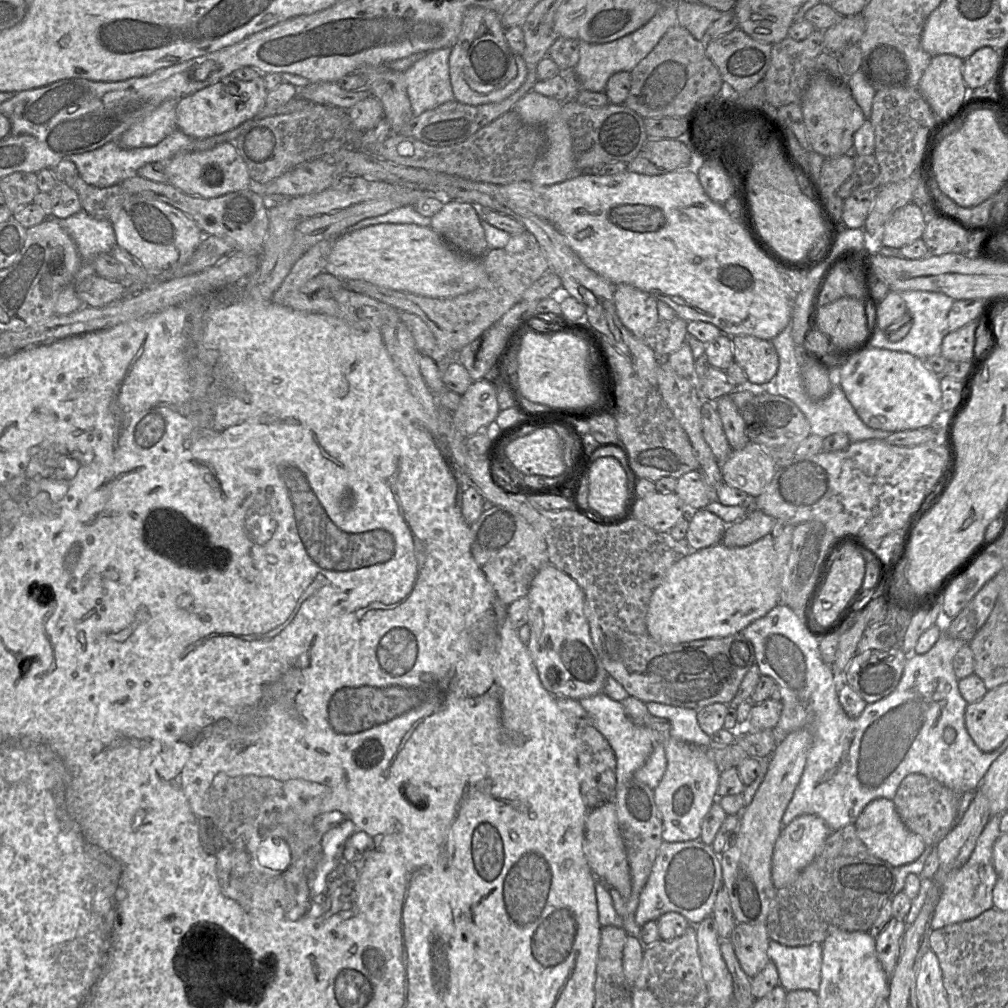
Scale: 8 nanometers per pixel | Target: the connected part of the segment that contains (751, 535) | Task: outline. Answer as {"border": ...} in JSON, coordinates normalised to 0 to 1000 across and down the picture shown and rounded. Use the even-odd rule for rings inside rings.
{"border":[[[743,506],[741,511],[721,520],[715,539],[720,543],[739,543],[765,530],[770,515],[754,506]]]}

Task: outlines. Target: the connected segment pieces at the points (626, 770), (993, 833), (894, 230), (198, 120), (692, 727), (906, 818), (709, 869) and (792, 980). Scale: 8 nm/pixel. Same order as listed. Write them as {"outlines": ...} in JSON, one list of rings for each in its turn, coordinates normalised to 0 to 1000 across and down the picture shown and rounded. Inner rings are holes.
{"outlines":[[[[601,688],[577,692],[575,699],[587,713],[587,719],[602,734],[611,752],[611,779],[616,780],[629,771],[629,767],[639,759],[650,739],[658,736],[658,730],[650,724],[633,720],[622,710],[616,696],[606,693]]],[[[985,809],[969,832],[968,839],[960,854],[951,862],[943,864],[934,880],[933,893],[928,901],[924,922],[929,923],[942,917],[960,914],[970,910],[985,899],[985,881],[990,868],[985,859],[985,839],[993,827],[993,809]]],[[[903,200],[889,208],[879,220],[873,243],[894,247],[915,235],[919,221],[920,216],[915,208]]],[[[261,73],[249,80],[240,80],[230,74],[222,76],[215,82],[177,99],[176,127],[193,138],[224,132],[244,120],[253,118],[255,113],[265,105],[265,92]]],[[[642,696],[640,699],[645,708],[664,715],[664,730],[694,741],[706,739],[705,730],[701,729],[692,718],[689,703],[676,702],[653,696]]],[[[904,767],[894,775],[886,796],[900,821],[913,828],[920,839],[928,840],[949,816],[950,800],[954,789],[926,772]]],[[[694,832],[679,835],[658,834],[652,844],[643,873],[635,885],[634,896],[630,906],[631,916],[637,920],[641,915],[652,913],[662,905],[673,905],[688,919],[698,911],[706,908],[713,882],[716,880],[716,861],[714,851],[705,838]]],[[[764,933],[761,941],[770,957],[773,976],[781,983],[800,981],[811,984],[813,979],[815,938],[779,938]]]]}

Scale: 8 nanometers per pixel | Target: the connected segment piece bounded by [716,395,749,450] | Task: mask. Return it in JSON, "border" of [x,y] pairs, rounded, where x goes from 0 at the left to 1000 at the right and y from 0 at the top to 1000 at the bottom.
{"border":[[[723,392],[713,394],[710,397],[710,403],[725,445],[737,445],[743,438],[743,436],[740,431],[740,422],[733,406]]]}

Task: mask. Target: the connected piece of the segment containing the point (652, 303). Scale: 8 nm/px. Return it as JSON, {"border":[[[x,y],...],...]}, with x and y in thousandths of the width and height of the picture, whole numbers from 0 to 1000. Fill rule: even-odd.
{"border":[[[610,283],[609,300],[612,312],[617,321],[633,336],[643,337],[647,344],[647,331],[654,319],[652,297],[646,292],[636,289],[626,283]]]}

